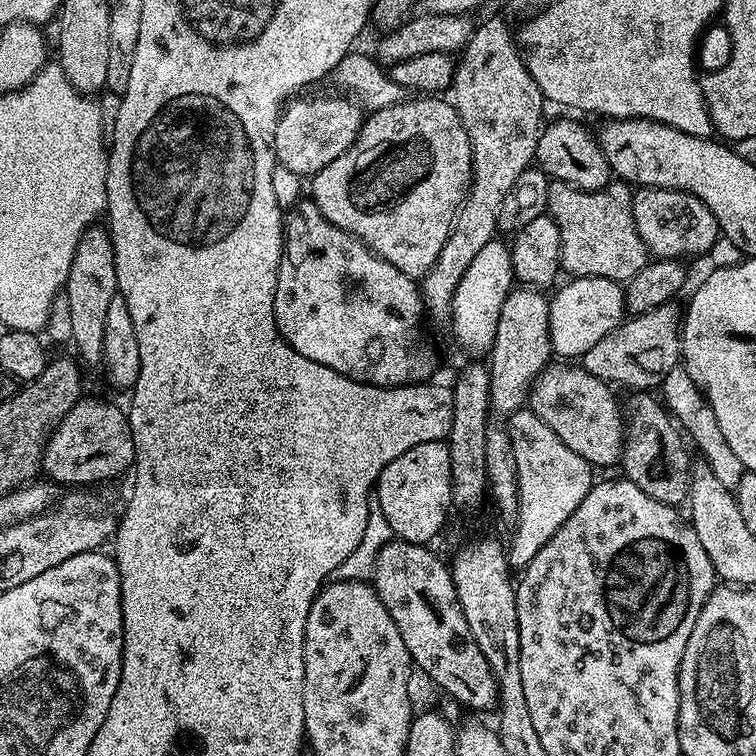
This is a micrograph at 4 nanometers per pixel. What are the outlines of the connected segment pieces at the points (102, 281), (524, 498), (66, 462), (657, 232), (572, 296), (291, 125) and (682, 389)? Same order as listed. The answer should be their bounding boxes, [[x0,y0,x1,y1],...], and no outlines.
[[66,226,117,365],[506,410,594,570],[42,398,135,486],[632,189,719,259],[550,276,626,358],[272,95,366,178],[662,366,746,490]]

